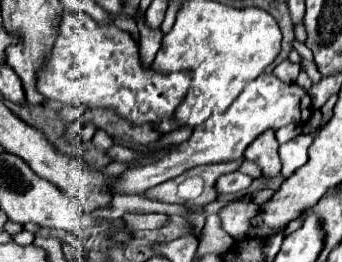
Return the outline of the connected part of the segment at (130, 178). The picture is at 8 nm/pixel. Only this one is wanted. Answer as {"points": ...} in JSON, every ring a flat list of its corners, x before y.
{"points":[[261,74,257,80,253,80,229,106,223,114,209,116,203,124,193,128,193,134,187,142,173,148,165,158,161,158,155,164,129,168,123,174,119,174,111,182,111,196,115,194,143,194,147,188,153,188,165,180,171,180,179,174,183,174,189,168,201,166,201,164,215,164,215,162,229,162,229,160,241,160,245,148,265,130,279,130,287,124,305,124,311,116,313,104,311,96,299,88,297,84,285,84,275,74]]}

